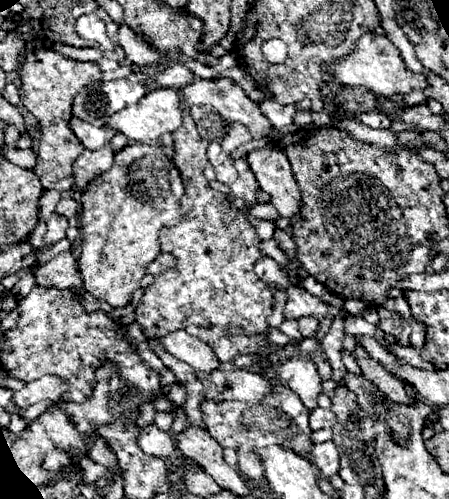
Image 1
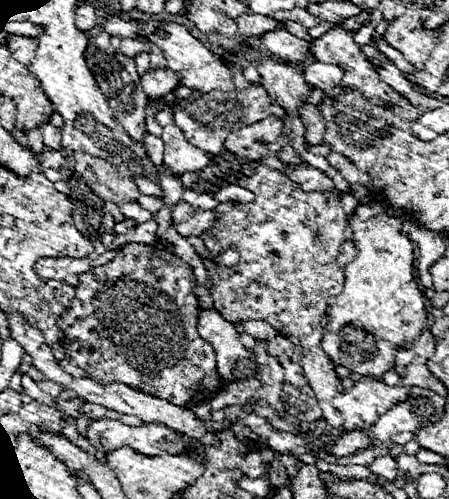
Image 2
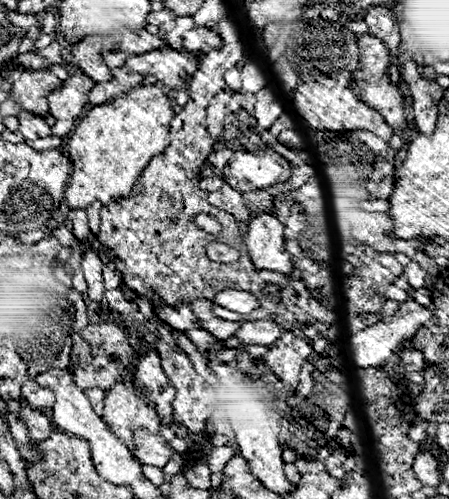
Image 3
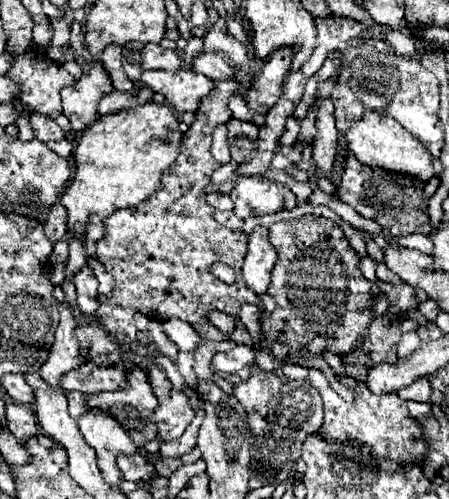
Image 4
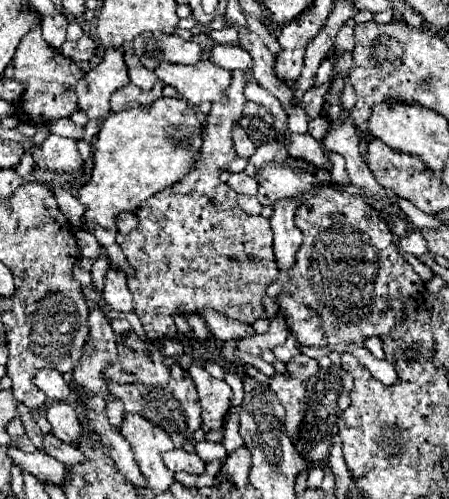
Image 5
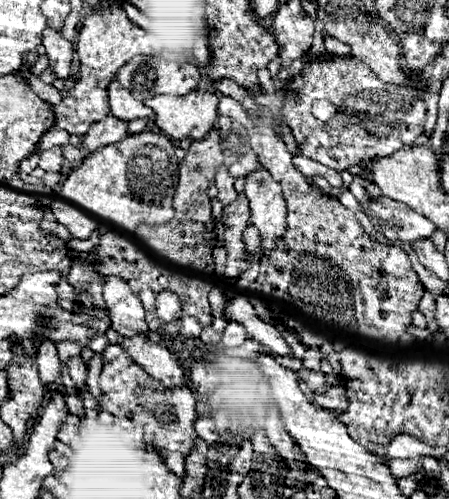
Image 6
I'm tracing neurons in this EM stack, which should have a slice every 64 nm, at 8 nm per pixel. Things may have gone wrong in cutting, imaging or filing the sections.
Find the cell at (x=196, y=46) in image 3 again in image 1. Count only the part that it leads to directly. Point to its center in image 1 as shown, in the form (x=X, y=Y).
(x=175, y=76)

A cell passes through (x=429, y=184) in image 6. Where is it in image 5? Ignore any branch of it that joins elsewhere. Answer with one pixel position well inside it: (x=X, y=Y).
(x=419, y=131)

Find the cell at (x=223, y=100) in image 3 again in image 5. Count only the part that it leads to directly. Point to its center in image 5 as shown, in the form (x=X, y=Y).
(x=243, y=145)

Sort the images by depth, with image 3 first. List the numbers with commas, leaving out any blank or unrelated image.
3, 4, 5, 2, 1, 6

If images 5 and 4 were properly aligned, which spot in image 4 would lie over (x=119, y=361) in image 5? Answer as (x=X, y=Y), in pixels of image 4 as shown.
(x=86, y=367)

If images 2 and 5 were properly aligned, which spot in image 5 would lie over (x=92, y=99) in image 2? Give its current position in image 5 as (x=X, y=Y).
(x=259, y=491)

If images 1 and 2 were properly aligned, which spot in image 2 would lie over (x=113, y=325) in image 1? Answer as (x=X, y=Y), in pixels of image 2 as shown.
(x=377, y=189)

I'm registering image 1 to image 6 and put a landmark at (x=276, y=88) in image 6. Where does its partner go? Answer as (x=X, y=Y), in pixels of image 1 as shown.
(x=223, y=54)

